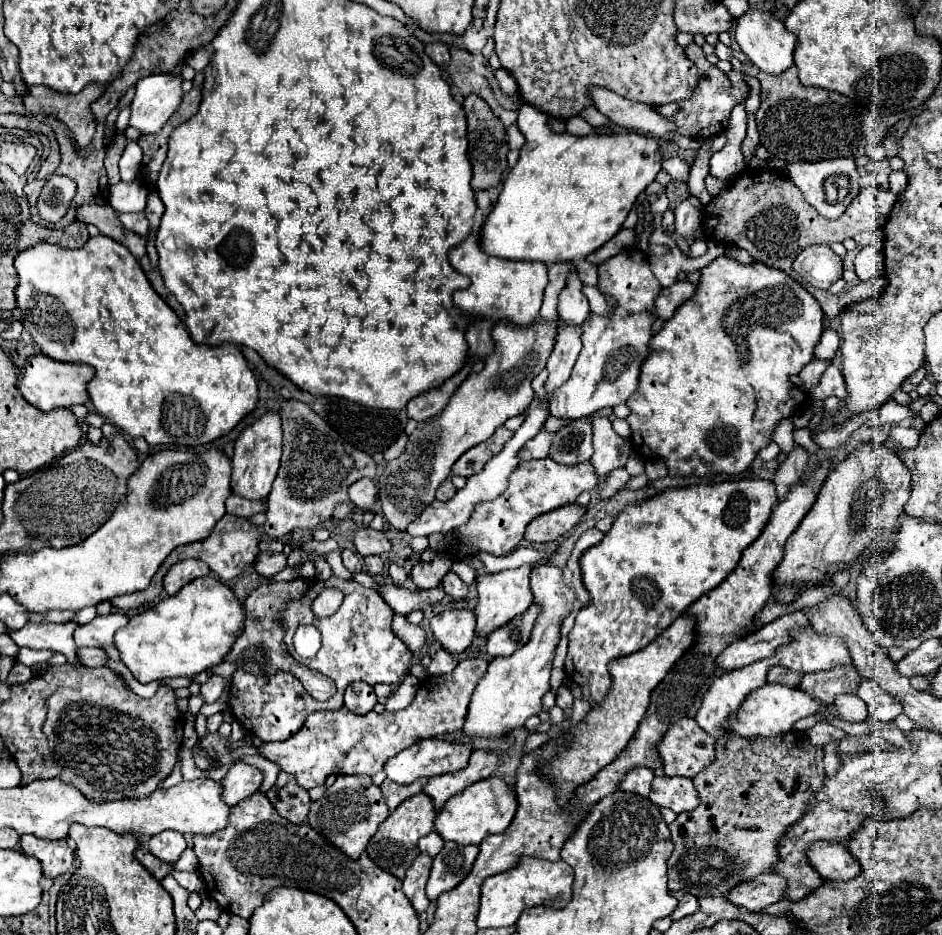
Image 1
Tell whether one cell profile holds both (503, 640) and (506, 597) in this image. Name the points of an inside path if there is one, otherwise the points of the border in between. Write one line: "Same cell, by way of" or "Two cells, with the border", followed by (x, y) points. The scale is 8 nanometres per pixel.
Two cells, with the border (487, 639), (494, 631), (506, 627), (514, 619), (525, 614), (533, 603)

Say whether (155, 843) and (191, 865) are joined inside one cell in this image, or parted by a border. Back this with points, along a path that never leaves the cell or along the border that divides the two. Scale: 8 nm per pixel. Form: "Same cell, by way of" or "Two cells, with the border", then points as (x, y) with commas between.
Two cells, with the border (173, 865), (175, 864), (175, 862), (177, 862), (177, 860), (179, 860), (181, 854), (186, 850), (186, 847)

